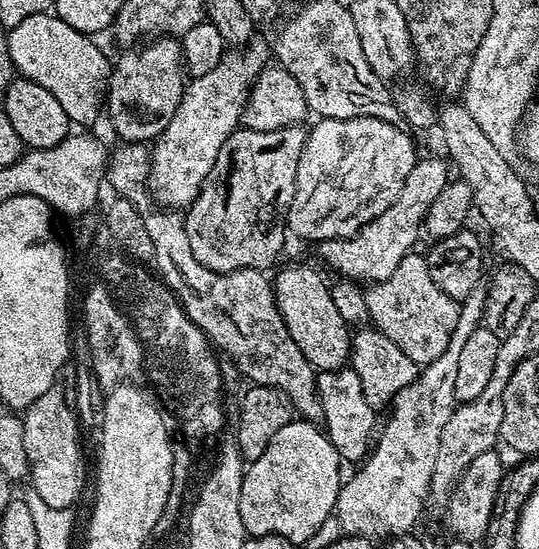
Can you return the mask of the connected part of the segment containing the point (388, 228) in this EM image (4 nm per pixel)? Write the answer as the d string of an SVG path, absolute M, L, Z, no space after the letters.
M419 158L412 173L408 173L408 181L404 181L404 189L400 189L400 197L396 197L396 201L392 201L392 205L388 205L380 217L368 221L368 225L361 227L351 239L329 239L317 244L319 257L332 270L338 271L334 273L362 285L379 283L392 277L392 273L396 273L396 265L400 265L400 261L415 250L414 242L418 234L423 234L428 208L448 182L447 160L443 159Z

